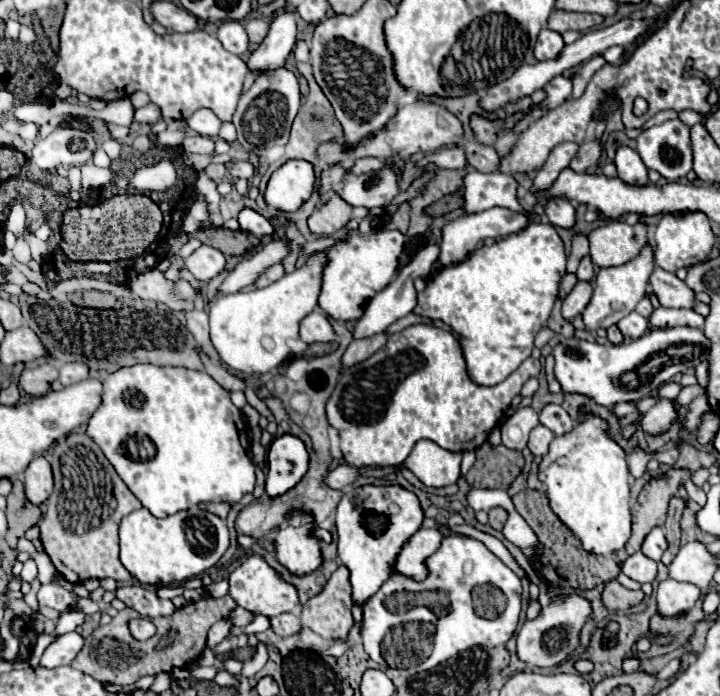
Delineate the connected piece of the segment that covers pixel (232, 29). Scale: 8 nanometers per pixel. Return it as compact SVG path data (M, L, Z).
M238 21L220 23L216 37L224 45L224 49L234 55L244 55L248 51L248 35L244 31L244 25Z

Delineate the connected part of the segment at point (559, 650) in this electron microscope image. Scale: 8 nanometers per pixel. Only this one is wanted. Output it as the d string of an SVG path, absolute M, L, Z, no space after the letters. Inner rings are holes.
M580 595L570 597L556 597L548 607L542 609L538 619L526 621L518 633L518 657L530 665L538 667L552 667L562 663L568 655L578 649L578 639L582 625L588 621L592 613L590 601Z

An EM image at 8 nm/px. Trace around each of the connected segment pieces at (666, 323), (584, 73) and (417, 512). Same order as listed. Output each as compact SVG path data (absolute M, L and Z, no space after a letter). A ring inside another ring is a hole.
M658 307L648 317L654 327L674 327L674 325L704 325L704 317L692 309L664 309Z
M596 55L596 57L592 57L588 63L584 63L582 67L580 67L580 75L578 75L578 87L574 87L574 93L572 93L572 97L580 97L582 93L584 93L584 87L586 87L586 83L588 83L588 79L602 67L606 63L606 59L602 57L602 55Z
M360 485L348 489L338 503L338 555L350 569L354 603L370 599L390 577L396 555L402 545L420 529L422 507L418 497L400 485Z

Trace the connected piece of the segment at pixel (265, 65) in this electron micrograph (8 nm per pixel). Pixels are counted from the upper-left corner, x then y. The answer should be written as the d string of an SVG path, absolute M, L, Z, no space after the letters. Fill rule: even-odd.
M280 13L266 35L266 39L260 43L256 51L250 53L246 65L250 71L264 73L274 71L286 65L286 59L290 51L296 45L296 21L292 13Z

